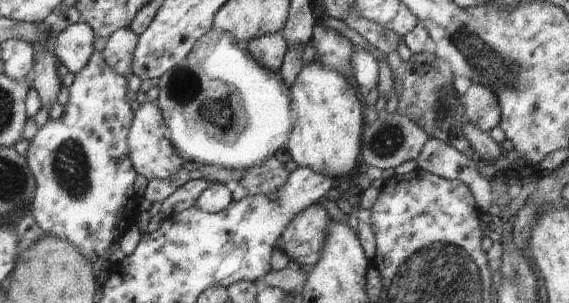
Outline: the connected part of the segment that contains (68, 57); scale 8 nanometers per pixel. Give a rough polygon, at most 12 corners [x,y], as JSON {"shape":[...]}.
{"shape":[[80,20],[56,36],[54,55],[76,75],[94,51]]}

